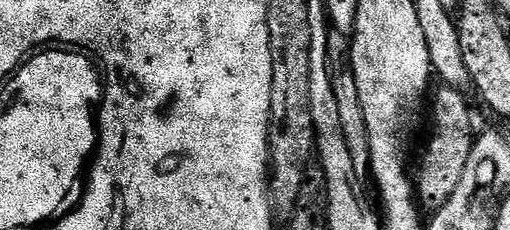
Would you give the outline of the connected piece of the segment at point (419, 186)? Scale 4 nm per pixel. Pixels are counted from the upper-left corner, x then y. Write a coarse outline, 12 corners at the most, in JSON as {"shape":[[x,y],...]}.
{"shape":[[439,89],[413,179],[426,212],[452,196],[476,132],[461,90]]}

